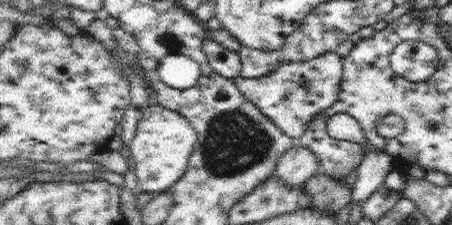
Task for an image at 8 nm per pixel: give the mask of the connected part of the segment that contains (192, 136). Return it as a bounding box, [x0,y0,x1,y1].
[130,105,200,192]

